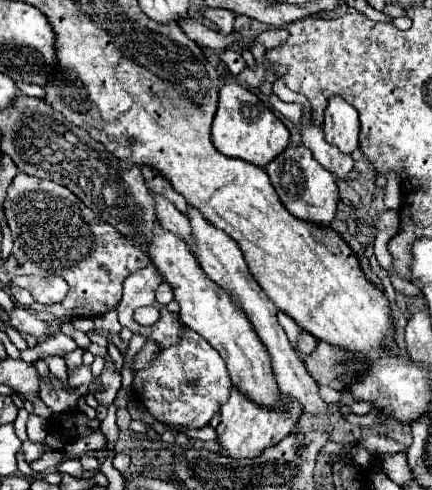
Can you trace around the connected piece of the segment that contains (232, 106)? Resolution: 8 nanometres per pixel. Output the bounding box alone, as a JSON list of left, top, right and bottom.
[212,83,290,167]

